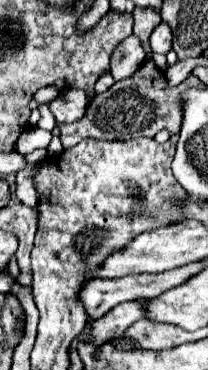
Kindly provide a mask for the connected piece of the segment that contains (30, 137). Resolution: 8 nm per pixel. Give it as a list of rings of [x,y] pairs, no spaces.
[[[28,129],[22,132],[21,136],[16,142],[16,151],[23,155],[27,155],[38,148],[46,148],[52,134],[50,133],[37,133],[37,129]]]

